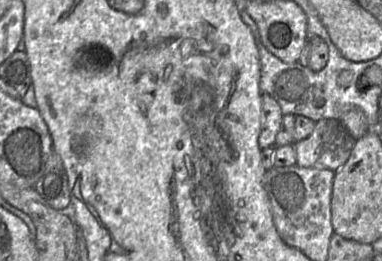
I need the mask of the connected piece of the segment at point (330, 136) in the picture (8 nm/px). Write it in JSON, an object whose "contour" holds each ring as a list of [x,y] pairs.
{"contour":[[[319,120],[306,139],[293,144],[296,165],[303,168],[326,168],[336,172],[350,157],[355,142],[339,120]]]}

